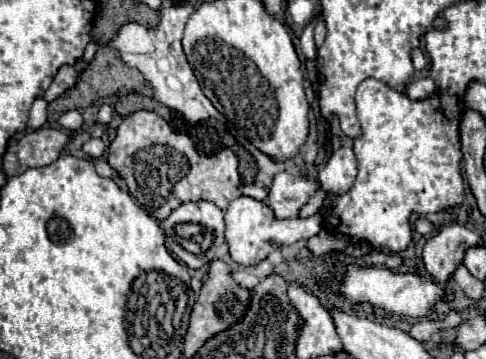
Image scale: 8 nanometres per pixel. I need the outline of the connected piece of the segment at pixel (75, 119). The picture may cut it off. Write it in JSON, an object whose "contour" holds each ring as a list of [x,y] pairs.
{"contour":[[[66,111],[66,113],[62,113],[62,115],[60,115],[58,123],[60,123],[64,129],[70,129],[70,131],[78,131],[78,129],[82,127],[84,119],[82,119],[80,111]]]}

